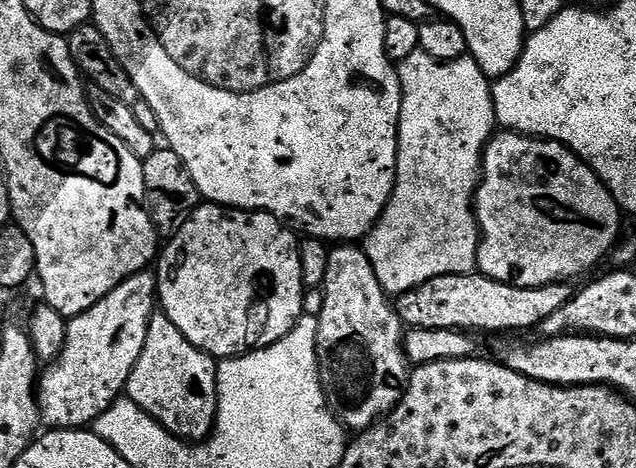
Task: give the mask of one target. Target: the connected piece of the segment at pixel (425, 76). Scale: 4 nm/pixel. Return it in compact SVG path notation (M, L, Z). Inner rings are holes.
M418 52L409 55L409 59L398 62L397 68L399 70L399 82L403 88L403 98L401 99L401 119L399 120L395 190L385 207L385 211L379 216L379 222L371 229L365 241L367 258L371 261L371 266L381 283L381 287L389 295L407 293L437 275L476 272L479 259L479 222L475 220L475 195L481 180L483 152L487 149L487 144L491 142L492 136L497 129L493 95L491 94L492 78L486 77L481 71L481 67L469 55L456 61L438 61L433 59L433 55Z

